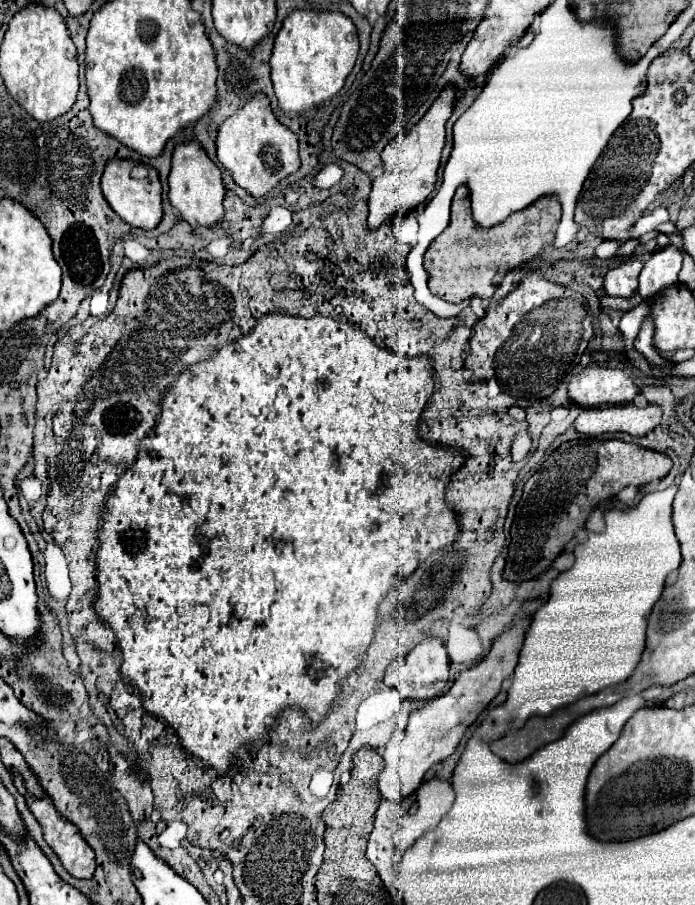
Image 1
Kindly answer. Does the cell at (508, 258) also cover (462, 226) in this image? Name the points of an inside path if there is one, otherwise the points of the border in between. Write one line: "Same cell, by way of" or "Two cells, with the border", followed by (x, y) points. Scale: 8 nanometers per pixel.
Same cell, by way of (504, 259)

